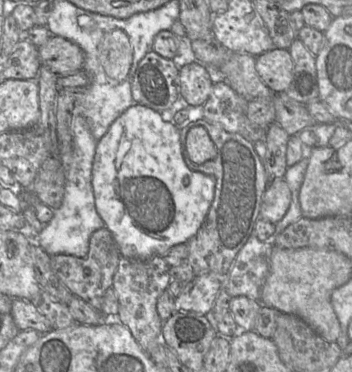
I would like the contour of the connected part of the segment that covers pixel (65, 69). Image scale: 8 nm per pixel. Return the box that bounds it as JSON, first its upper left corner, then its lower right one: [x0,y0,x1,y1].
[38,36,84,76]

